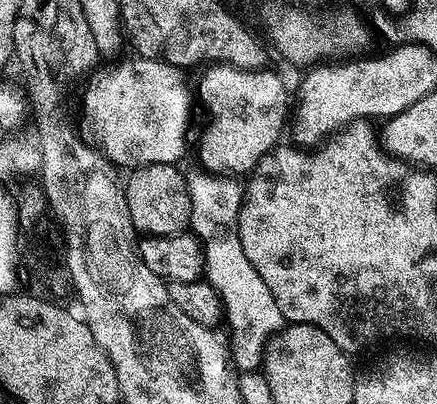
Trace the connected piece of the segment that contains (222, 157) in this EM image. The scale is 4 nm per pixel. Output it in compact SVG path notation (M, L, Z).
M213 65L206 71L208 73L200 81L197 93L199 97L203 96L213 121L199 141L202 166L220 175L250 174L255 164L280 144L279 136L283 131L285 133L289 121L287 85L265 67L238 69L232 65Z

